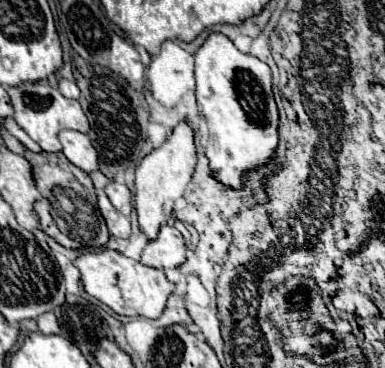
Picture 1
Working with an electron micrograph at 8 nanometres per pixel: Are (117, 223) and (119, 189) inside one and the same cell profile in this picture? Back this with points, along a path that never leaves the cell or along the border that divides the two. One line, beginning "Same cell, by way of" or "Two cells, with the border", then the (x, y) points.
Two cells, with the border (103, 189), (113, 207), (119, 213), (131, 217)

